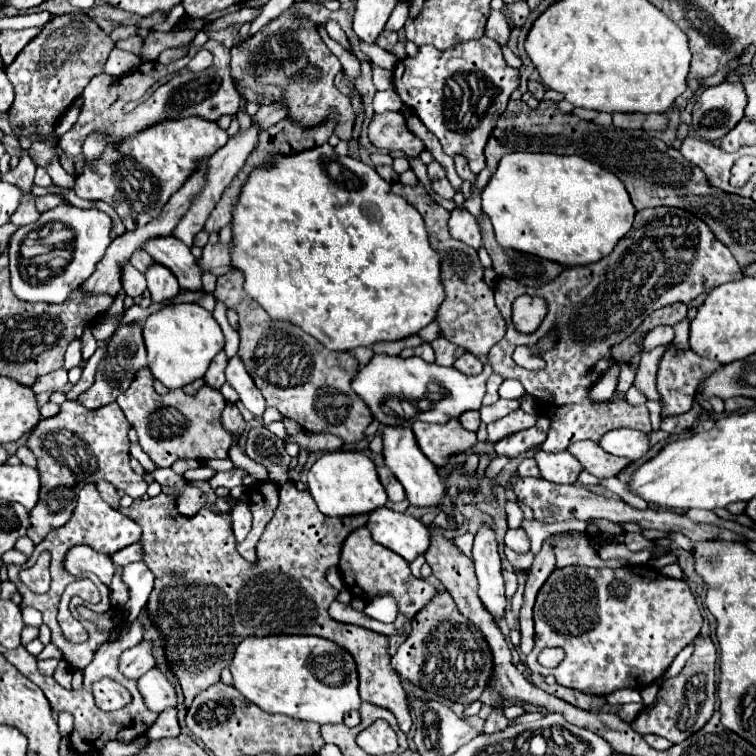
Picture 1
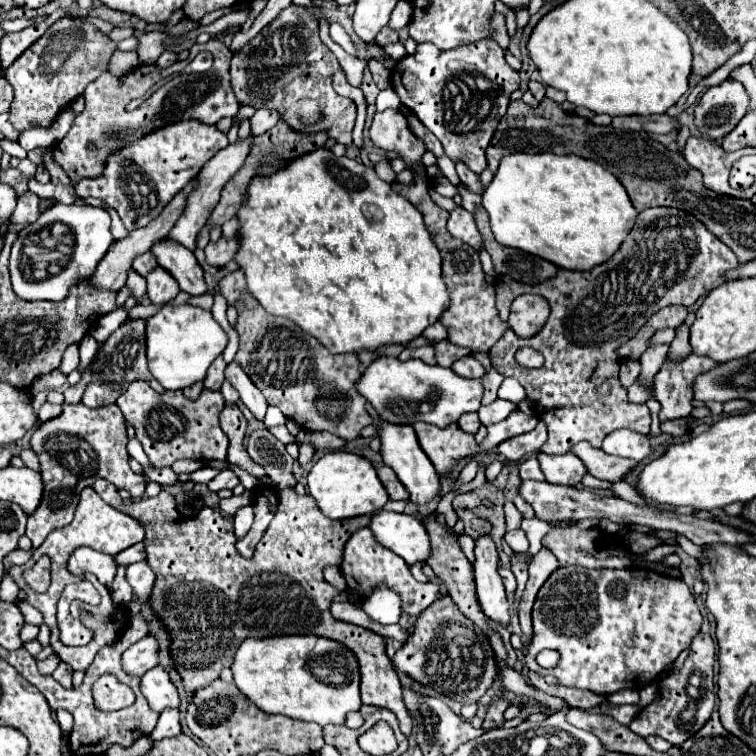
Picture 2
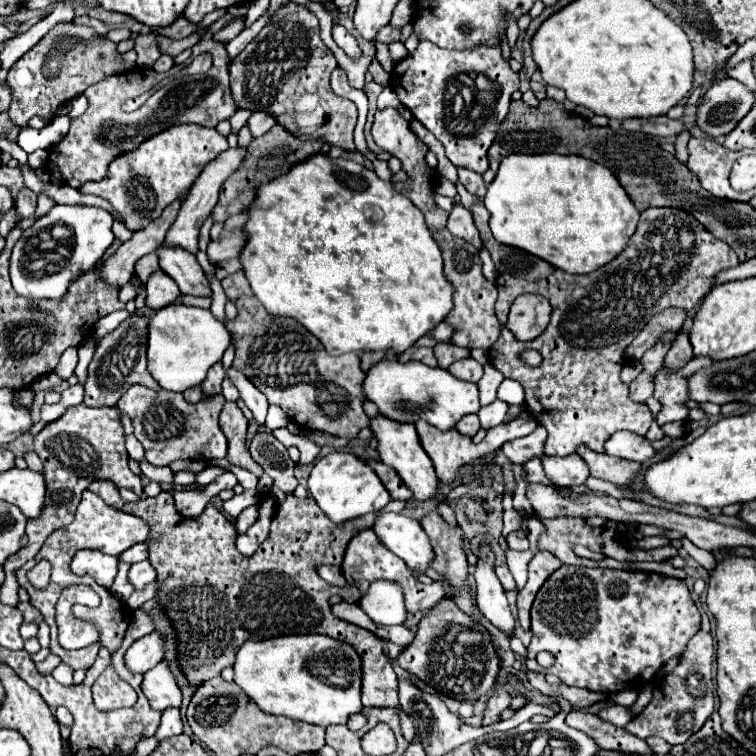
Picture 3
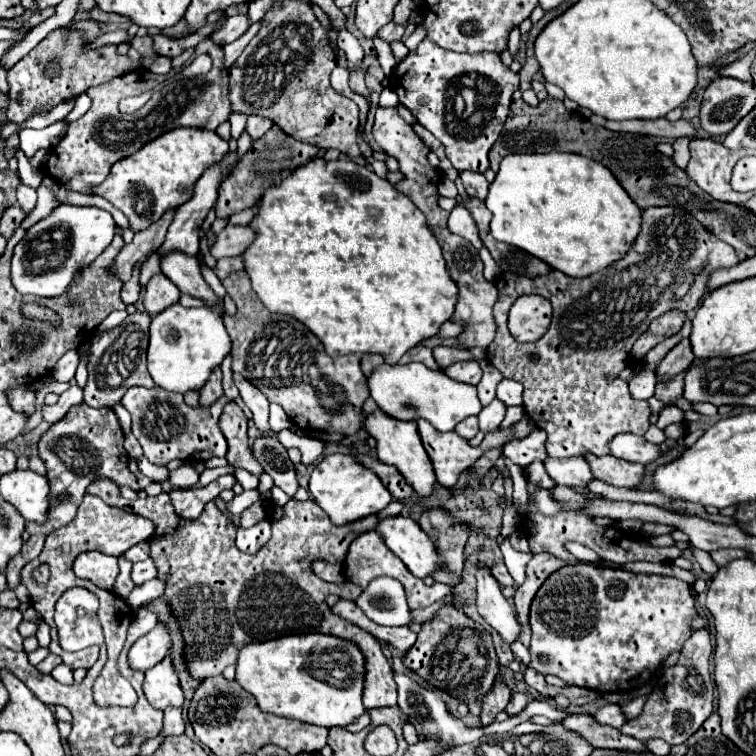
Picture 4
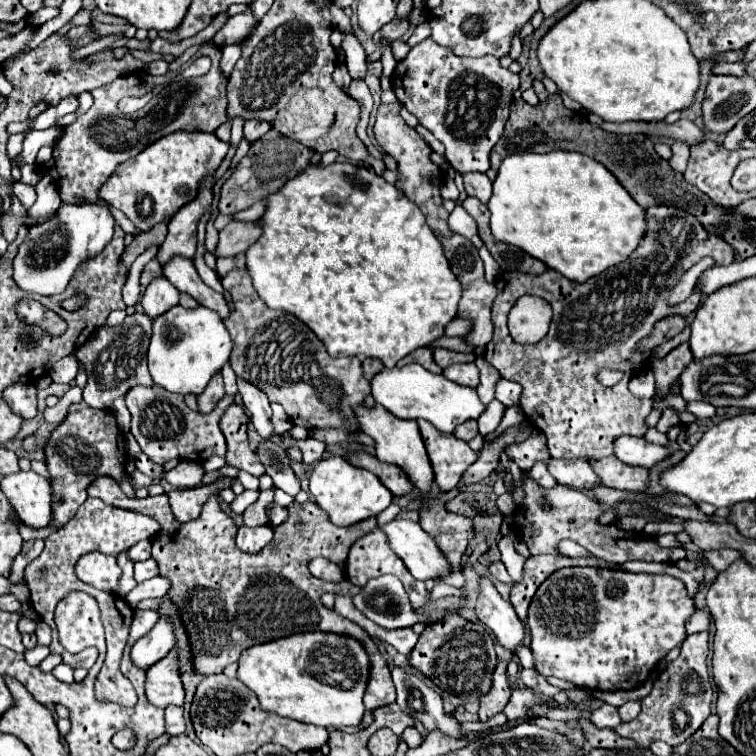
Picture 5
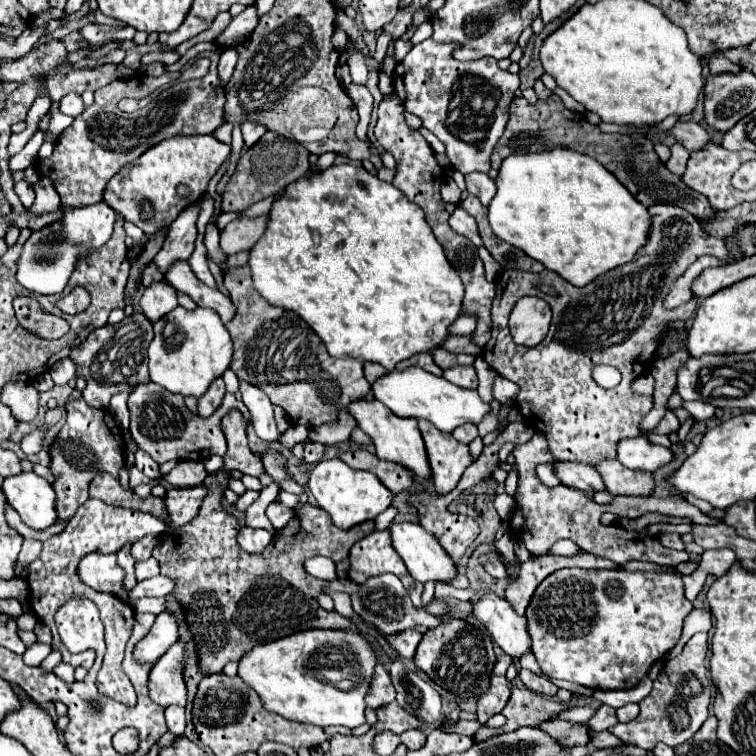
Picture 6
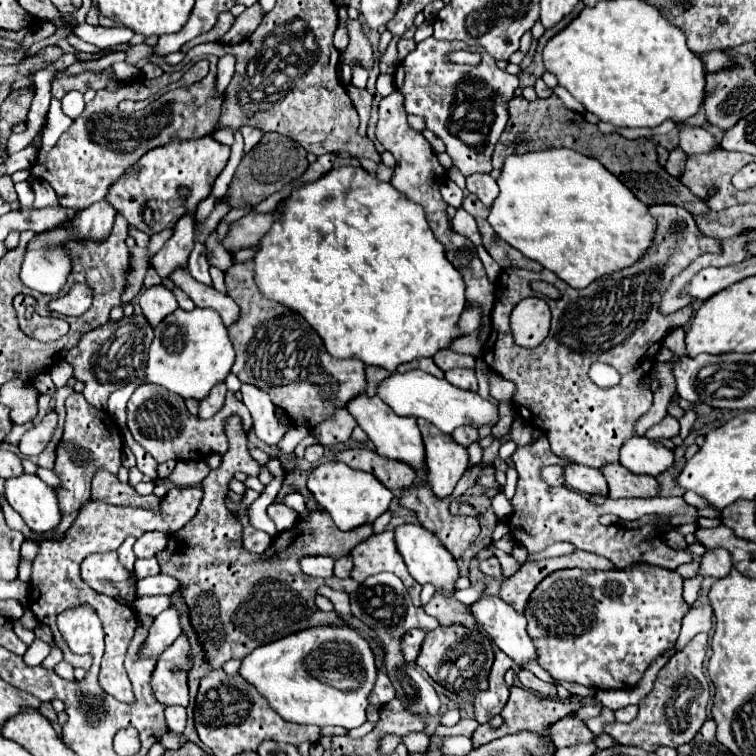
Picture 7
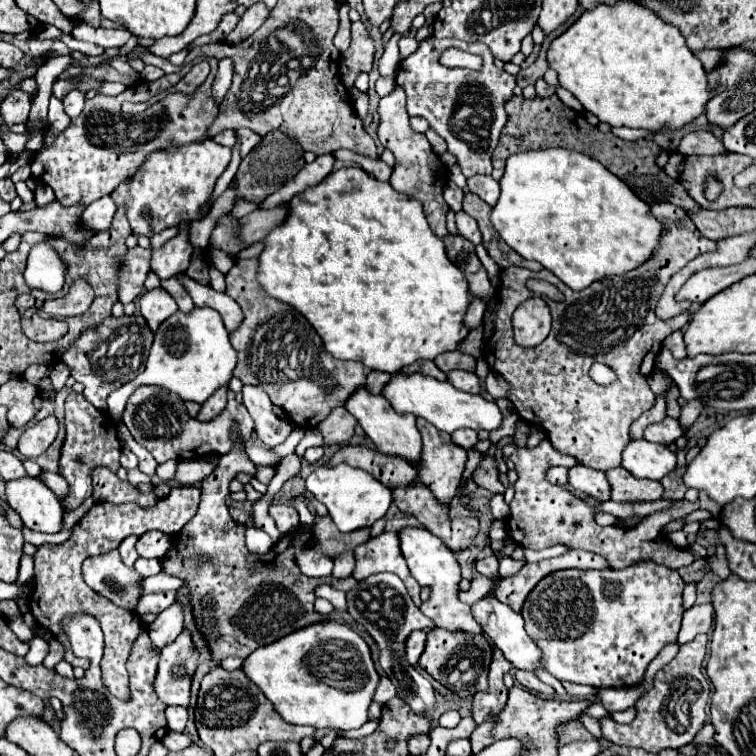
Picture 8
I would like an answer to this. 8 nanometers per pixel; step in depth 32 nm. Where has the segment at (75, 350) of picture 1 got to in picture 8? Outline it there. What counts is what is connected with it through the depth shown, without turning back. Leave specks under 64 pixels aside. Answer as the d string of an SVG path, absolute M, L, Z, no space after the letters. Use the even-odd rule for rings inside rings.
M56 364L56 366L52 366L52 372L50 372L50 380L52 380L52 386L54 386L54 390L60 390L64 384L66 384L66 380L70 378L70 372L68 372L68 368L64 368L64 364Z

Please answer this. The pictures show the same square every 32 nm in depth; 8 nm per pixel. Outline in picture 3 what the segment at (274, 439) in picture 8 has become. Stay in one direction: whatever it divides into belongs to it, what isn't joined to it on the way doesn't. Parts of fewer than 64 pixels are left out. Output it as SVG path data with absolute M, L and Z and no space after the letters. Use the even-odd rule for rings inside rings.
M234 366L228 368L228 378L238 388L240 400L244 400L244 404L250 408L250 412L254 414L254 420L258 424L264 424L266 410L268 410L268 400L264 398L264 394Z

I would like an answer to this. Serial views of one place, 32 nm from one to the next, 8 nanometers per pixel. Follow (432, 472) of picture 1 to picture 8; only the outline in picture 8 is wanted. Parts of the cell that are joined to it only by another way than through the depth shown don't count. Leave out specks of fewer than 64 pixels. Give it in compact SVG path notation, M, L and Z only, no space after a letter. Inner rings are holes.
M360 388L358 392L354 392L348 398L346 410L358 420L358 424L364 428L366 436L376 444L380 454L398 456L398 458L410 460L412 464L420 466L422 440L420 440L420 432L416 428L416 418L412 414L398 414L398 412L394 412L394 408L388 404L388 400L384 400L382 396L370 396L366 388Z

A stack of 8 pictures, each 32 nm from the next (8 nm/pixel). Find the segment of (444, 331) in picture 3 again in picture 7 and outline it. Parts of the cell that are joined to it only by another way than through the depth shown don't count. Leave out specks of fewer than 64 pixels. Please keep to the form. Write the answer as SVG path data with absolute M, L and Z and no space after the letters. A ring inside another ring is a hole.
M468 308L460 316L460 334L472 334L480 326L480 310L478 308Z

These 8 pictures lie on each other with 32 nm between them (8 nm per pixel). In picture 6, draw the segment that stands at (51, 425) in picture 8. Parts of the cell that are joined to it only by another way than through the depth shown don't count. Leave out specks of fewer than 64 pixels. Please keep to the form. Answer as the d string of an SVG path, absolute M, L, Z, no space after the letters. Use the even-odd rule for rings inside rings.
M38 428L38 430L34 430L32 434L28 434L28 436L22 438L20 446L22 446L24 454L36 454L36 452L42 448L42 434L44 434L42 428Z

